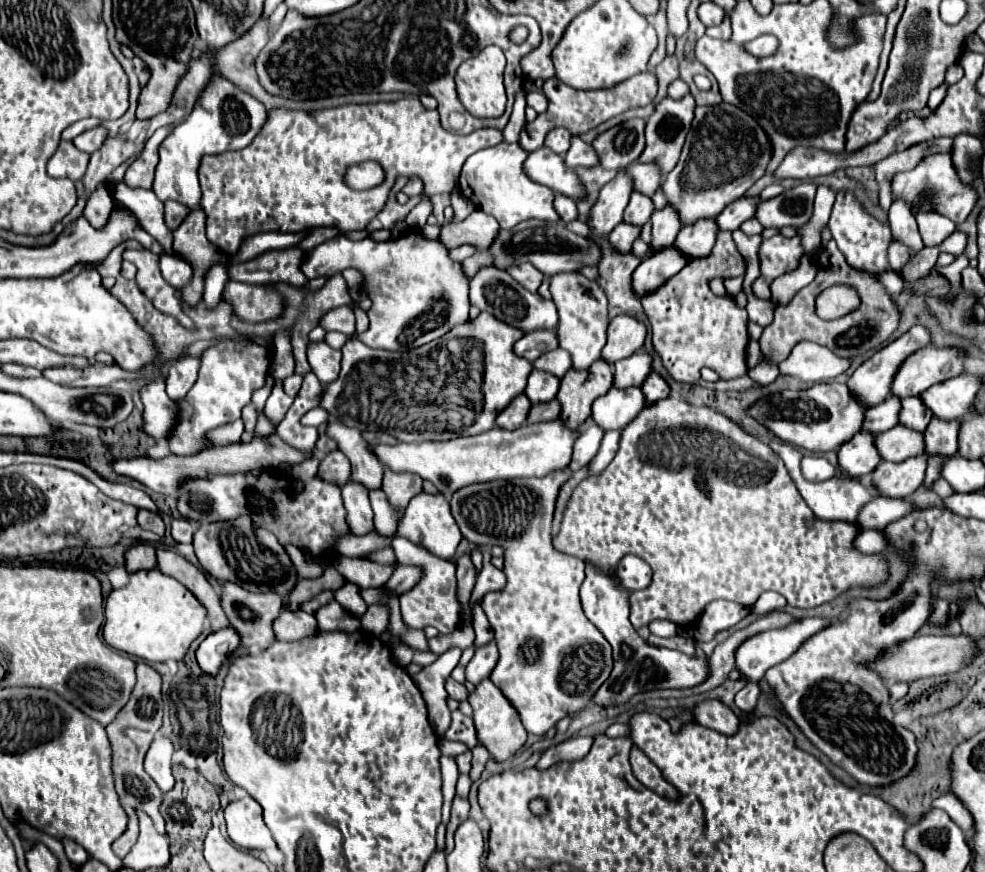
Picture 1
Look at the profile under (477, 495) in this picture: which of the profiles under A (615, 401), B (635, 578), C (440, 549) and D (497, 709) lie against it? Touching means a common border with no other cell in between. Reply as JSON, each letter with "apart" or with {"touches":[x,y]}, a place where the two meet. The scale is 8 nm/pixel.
{"A":{"touches":[597,424]},"B":{"touches":[599,632]},"C":{"touches":[454,518]},"D":{"touches":[511,704]}}

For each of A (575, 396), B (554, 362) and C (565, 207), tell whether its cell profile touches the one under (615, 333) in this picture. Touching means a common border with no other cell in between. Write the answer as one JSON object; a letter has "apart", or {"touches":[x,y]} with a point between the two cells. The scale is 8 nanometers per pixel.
{"A":{"touches":[606,362]},"B":"apart","C":"apart"}

